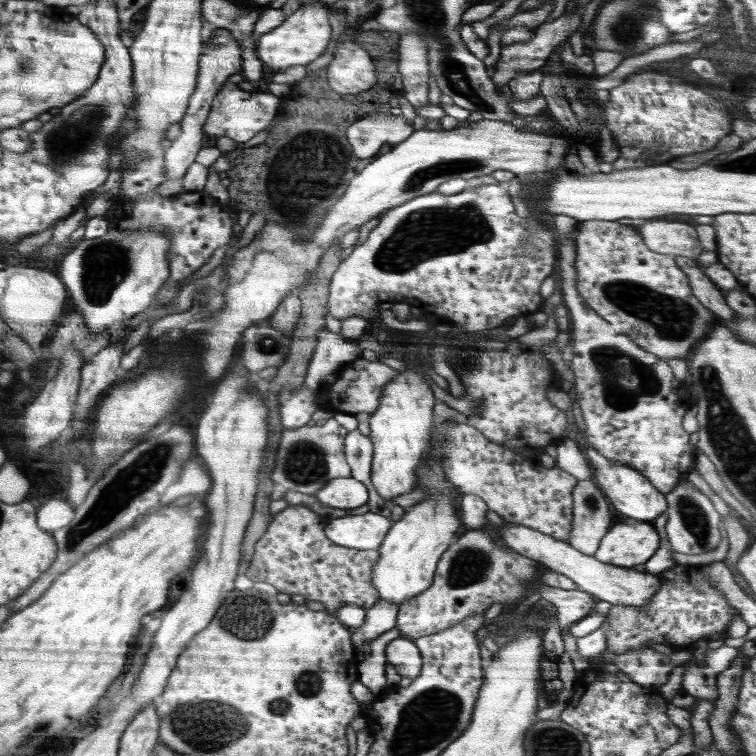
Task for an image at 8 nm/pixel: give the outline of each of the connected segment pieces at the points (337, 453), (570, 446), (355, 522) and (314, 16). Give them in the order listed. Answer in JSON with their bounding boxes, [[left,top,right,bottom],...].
[[271,417,351,495],[554,438,593,480],[326,512,393,550],[256,1,332,72]]

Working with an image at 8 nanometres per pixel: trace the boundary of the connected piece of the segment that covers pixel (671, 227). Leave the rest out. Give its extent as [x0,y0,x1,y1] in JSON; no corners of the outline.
[635,217,705,258]

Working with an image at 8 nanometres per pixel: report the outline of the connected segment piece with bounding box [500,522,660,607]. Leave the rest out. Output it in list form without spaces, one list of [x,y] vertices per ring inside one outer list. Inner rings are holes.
[[[504,523],[500,526],[500,536],[506,546],[514,549],[521,556],[534,559],[544,566],[545,569],[562,574],[570,578],[578,589],[592,594],[596,601],[604,600],[610,604],[625,604],[626,606],[645,606],[658,591],[658,576],[649,573],[637,572],[625,567],[616,567],[603,564],[594,556],[584,555],[579,550],[572,548],[567,542],[556,540],[548,534],[538,530],[517,524]]]

